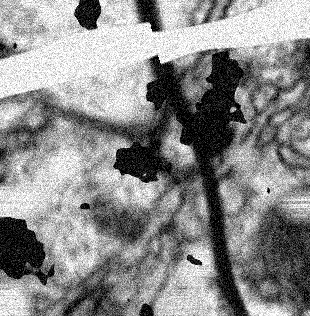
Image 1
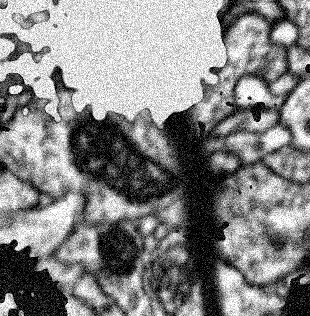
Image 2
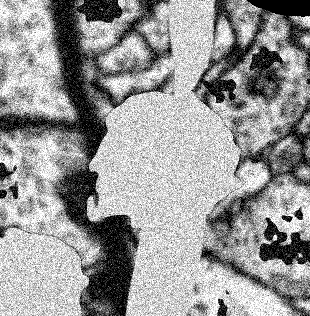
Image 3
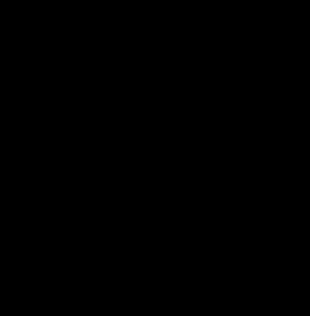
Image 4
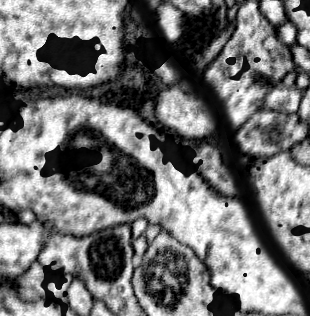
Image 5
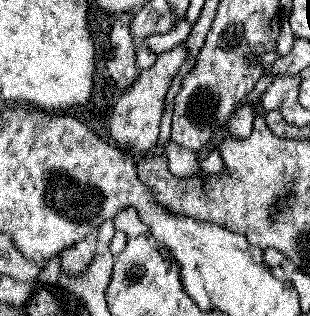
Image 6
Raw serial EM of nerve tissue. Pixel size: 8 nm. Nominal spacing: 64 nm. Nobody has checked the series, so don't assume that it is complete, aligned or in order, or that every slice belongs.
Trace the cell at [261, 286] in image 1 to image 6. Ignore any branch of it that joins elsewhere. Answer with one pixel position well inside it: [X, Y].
[273, 258]

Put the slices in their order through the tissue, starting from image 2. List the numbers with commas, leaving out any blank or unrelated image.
2, 5, 3, 6, 1

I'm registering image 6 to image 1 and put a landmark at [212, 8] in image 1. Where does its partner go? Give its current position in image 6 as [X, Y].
[204, 4]

